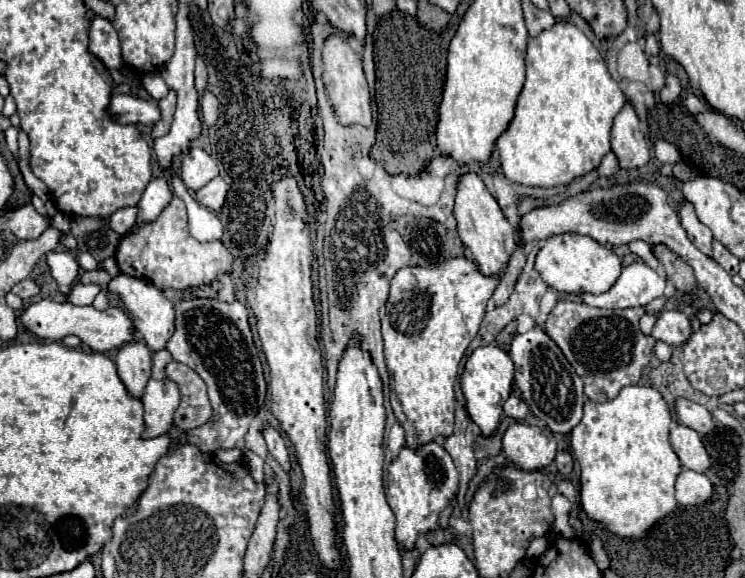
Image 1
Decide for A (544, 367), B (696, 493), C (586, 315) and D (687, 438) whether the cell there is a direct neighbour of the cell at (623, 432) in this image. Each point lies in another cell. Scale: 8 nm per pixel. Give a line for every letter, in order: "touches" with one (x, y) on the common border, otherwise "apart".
A: touches (581, 417)
B: touches (674, 487)
C: touches (615, 396)
D: touches (673, 448)

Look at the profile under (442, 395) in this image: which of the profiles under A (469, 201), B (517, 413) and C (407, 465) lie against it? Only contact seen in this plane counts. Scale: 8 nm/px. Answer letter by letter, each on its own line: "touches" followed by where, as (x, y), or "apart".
A: touches (479, 270)
B: apart
C: touches (421, 446)

